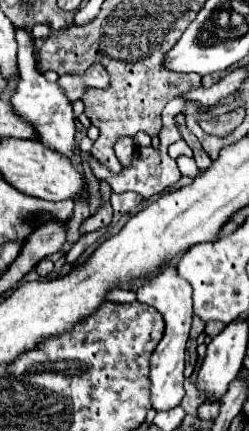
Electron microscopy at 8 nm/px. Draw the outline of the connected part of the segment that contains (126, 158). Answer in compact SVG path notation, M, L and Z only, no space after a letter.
M123 136L115 142L115 156L121 162L121 166L127 166L131 162L133 148L135 148L135 144L133 144L133 138L129 138L129 136Z

